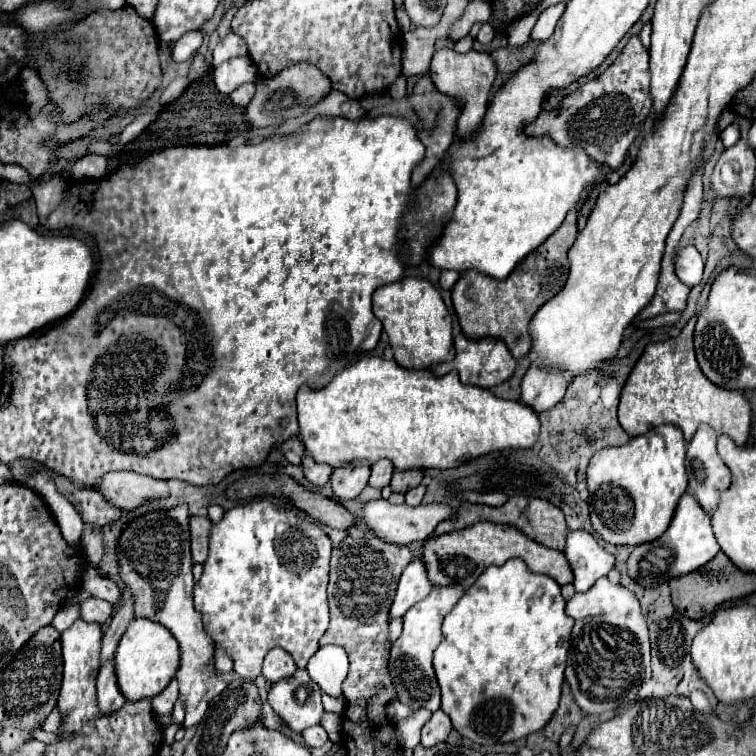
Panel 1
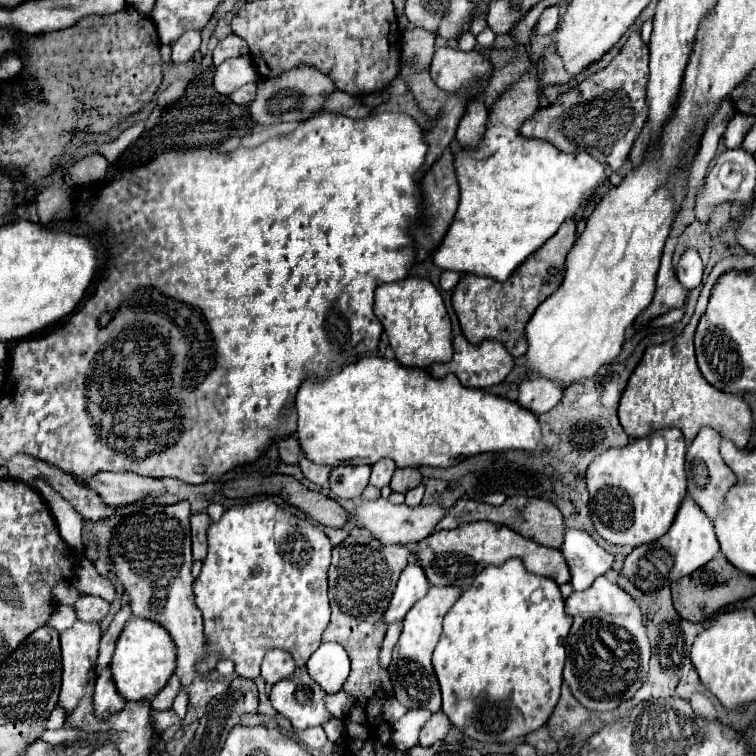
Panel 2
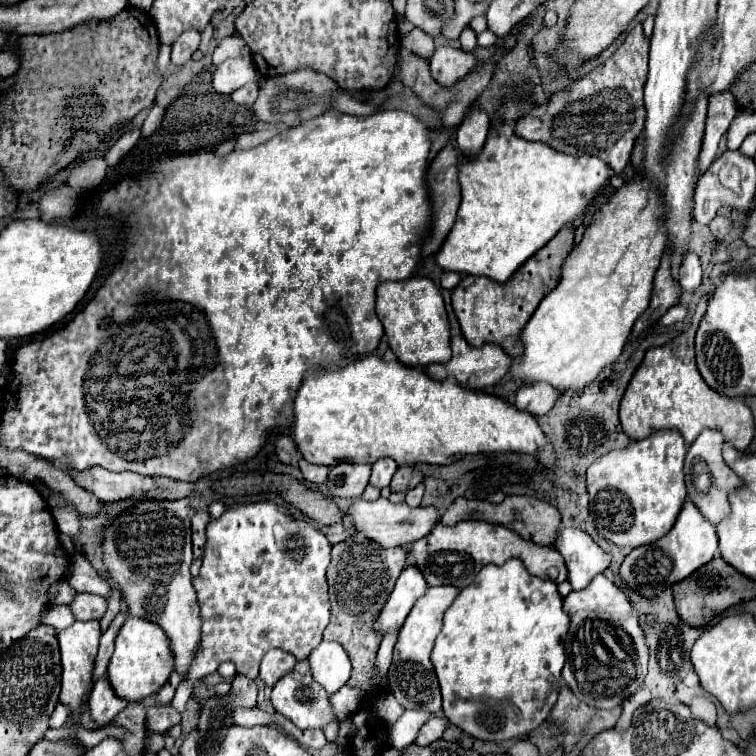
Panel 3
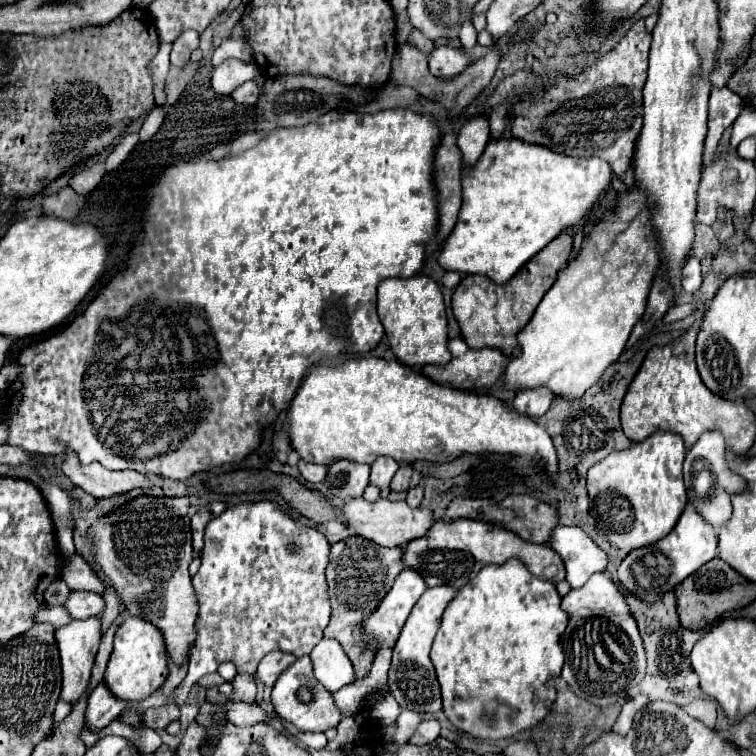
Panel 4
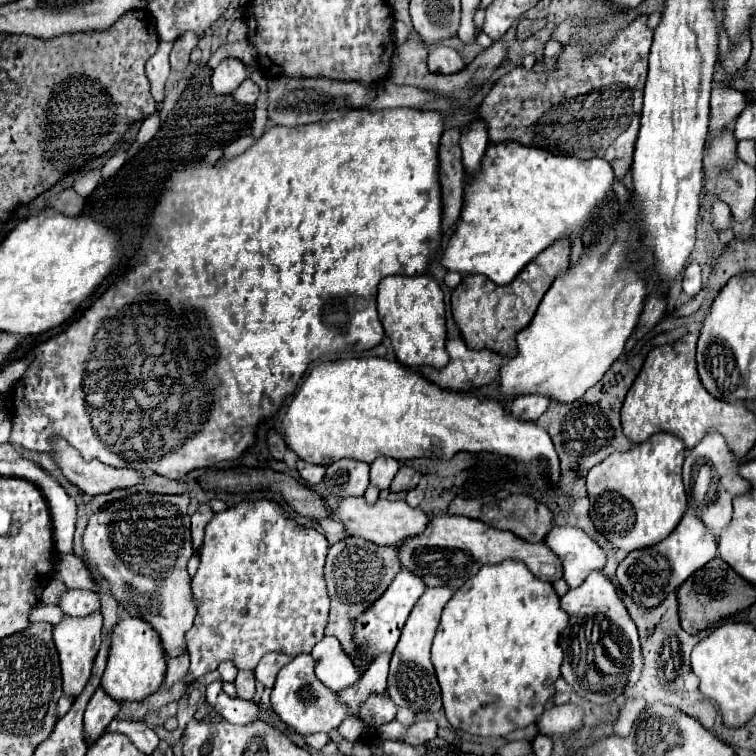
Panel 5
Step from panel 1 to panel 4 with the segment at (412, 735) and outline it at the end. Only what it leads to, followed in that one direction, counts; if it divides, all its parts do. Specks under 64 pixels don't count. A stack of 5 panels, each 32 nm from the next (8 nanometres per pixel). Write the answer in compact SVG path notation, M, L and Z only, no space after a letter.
M402 710L402 714L396 720L396 734L392 736L392 744L406 744L410 742L414 730L418 728L418 724L424 720L424 714L412 712L412 710Z

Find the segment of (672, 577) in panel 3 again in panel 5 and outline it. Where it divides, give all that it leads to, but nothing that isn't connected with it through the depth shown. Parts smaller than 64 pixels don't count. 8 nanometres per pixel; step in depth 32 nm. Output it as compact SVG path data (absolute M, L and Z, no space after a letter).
M688 508L680 520L680 524L674 528L670 536L666 536L662 542L656 546L644 548L644 550L634 550L630 552L618 566L616 578L624 592L634 598L634 602L654 608L658 606L666 594L676 592L676 588L698 568L702 568L706 562L718 556L718 544L712 532L704 526L704 522L696 516L692 508Z

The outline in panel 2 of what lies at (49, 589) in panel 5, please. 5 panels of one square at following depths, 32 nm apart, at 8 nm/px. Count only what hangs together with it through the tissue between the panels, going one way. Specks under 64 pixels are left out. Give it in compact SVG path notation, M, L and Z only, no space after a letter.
M58 584L58 586L54 586L54 590L52 590L52 594L54 594L54 598L60 602L60 604L74 604L76 600L78 600L78 596L80 596L80 592L74 588L74 586L70 586L70 584Z

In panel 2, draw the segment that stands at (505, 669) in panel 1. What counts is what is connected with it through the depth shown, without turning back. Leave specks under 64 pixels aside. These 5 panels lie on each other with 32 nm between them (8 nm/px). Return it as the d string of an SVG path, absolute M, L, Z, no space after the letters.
M512 558L502 566L486 566L476 580L472 582L472 586L468 590L462 592L460 600L450 608L450 612L444 616L444 630L440 636L440 642L434 650L432 656L432 664L434 664L434 672L438 676L440 682L440 690L442 690L442 712L450 718L452 726L456 726L464 736L478 740L482 744L494 744L494 742L512 742L516 738L522 738L538 728L542 728L552 710L558 704L560 698L560 684L562 684L562 670L564 670L564 662L566 662L566 648L564 648L564 640L570 632L572 626L572 618L564 612L564 598L560 594L558 584L552 578L544 578L544 576L536 576L530 574L520 558Z

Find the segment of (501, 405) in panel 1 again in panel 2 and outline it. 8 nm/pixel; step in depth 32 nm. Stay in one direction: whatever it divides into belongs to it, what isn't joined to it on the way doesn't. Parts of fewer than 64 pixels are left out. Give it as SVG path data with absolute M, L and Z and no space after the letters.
M364 356L356 364L332 374L324 382L306 380L296 394L298 430L296 438L308 460L326 466L338 464L368 464L380 458L392 458L398 468L436 466L448 468L464 458L500 452L500 450L534 450L540 442L540 424L534 412L520 408L520 404L498 398L480 388L466 388L454 374L432 378L428 370L404 368L396 360L378 356Z

